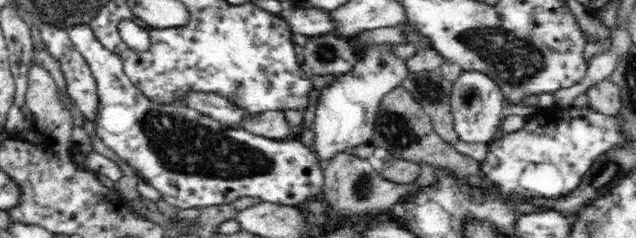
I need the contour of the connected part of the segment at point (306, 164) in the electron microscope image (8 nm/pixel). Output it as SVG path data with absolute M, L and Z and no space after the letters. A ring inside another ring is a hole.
M82 24L68 29L69 38L72 40L74 47L84 56L88 62L93 76L96 78L98 84L98 94L100 98L99 114L95 121L95 132L101 138L101 141L121 159L126 161L131 167L135 167L141 171L139 176L146 179L146 181L154 187L160 194L161 199L169 203L171 206L180 209L203 208L210 205L222 205L222 203L233 203L240 197L259 197L262 202L270 202L280 205L295 206L298 205L315 205L318 189L322 187L323 169L314 156L314 152L310 150L309 146L305 146L296 138L268 138L262 137L258 134L250 133L240 126L224 124L221 121L216 121L199 111L188 108L188 106L177 104L162 104L152 101L146 94L138 90L130 78L125 74L124 61L122 61L121 54L114 53L113 50L106 49L101 41L95 36L90 24Z

